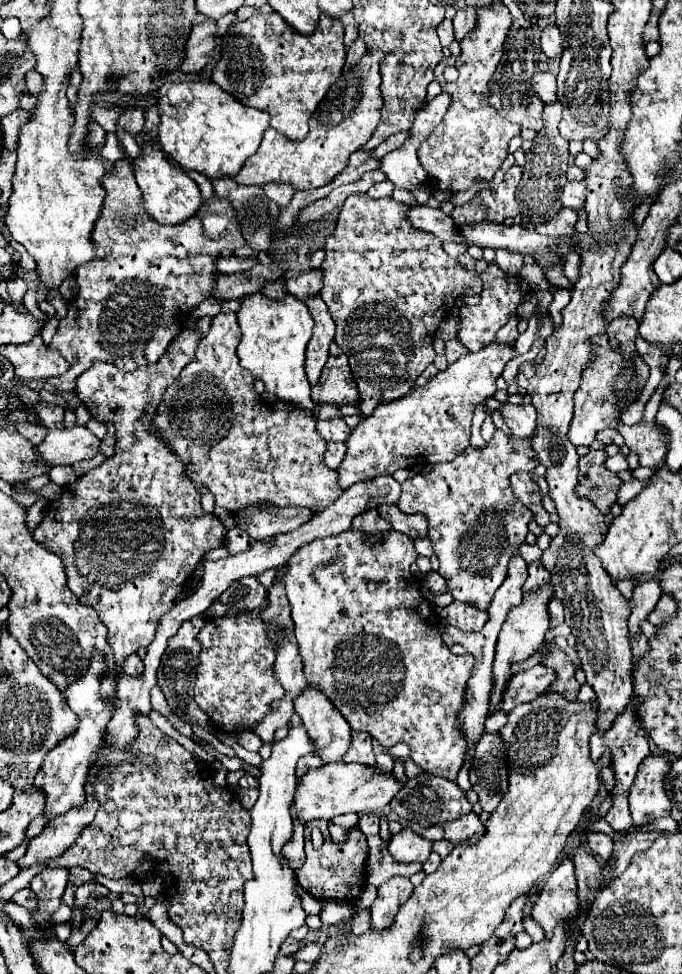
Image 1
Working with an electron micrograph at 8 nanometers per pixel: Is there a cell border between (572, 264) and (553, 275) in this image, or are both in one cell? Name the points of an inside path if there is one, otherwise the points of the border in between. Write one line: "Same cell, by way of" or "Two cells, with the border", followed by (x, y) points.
Two cells, with the border (563, 264), (564, 273), (566, 277), (569, 279), (569, 281), (571, 281), (571, 284), (574, 286)

